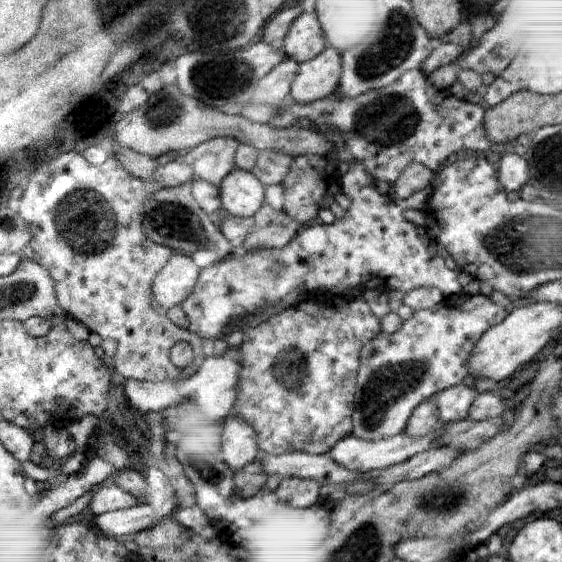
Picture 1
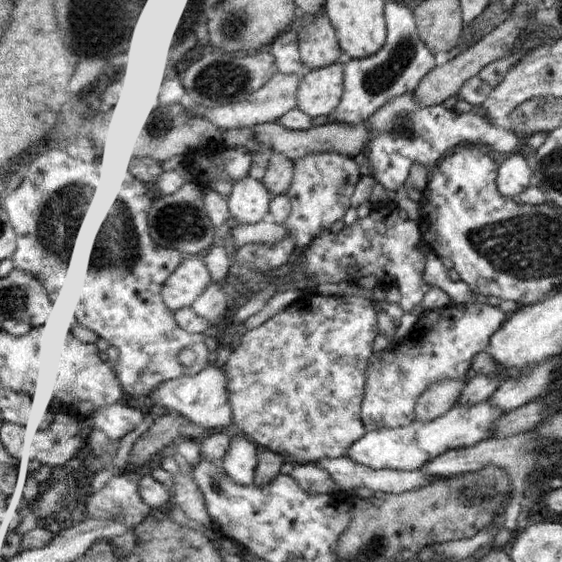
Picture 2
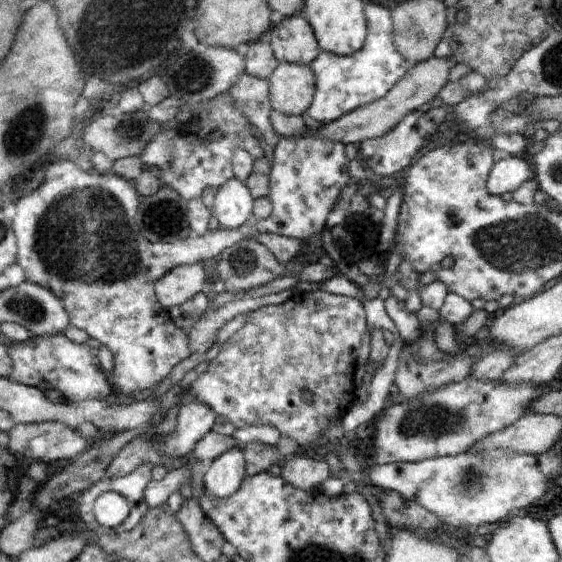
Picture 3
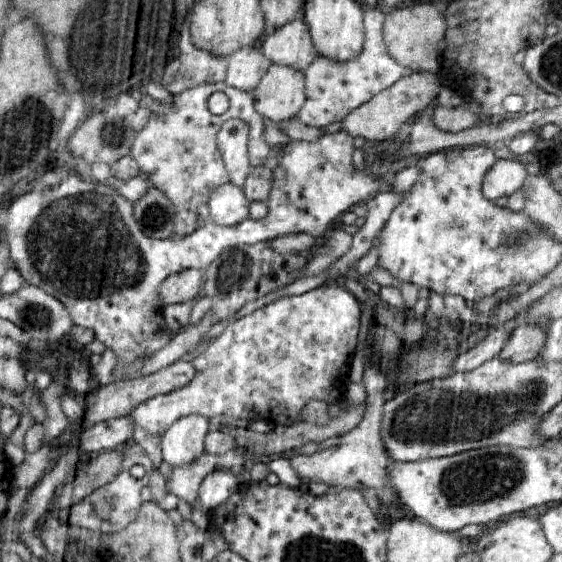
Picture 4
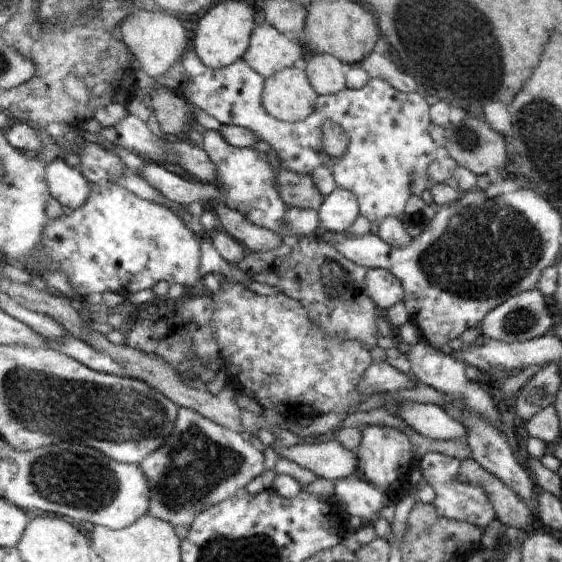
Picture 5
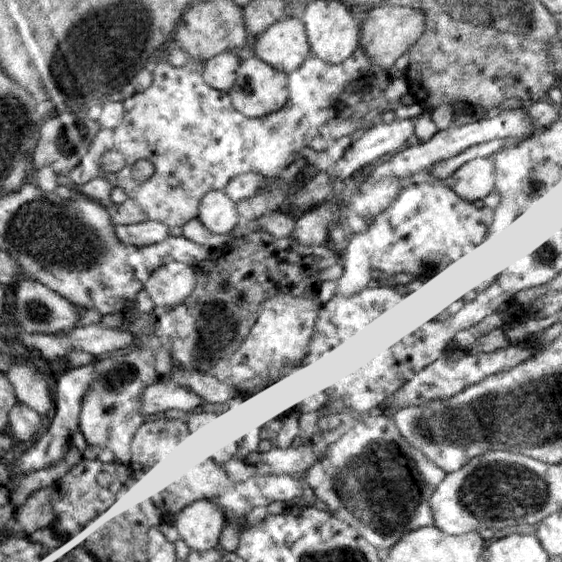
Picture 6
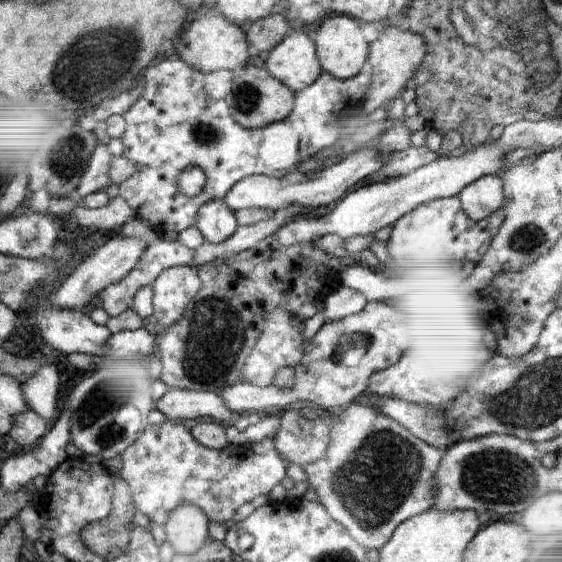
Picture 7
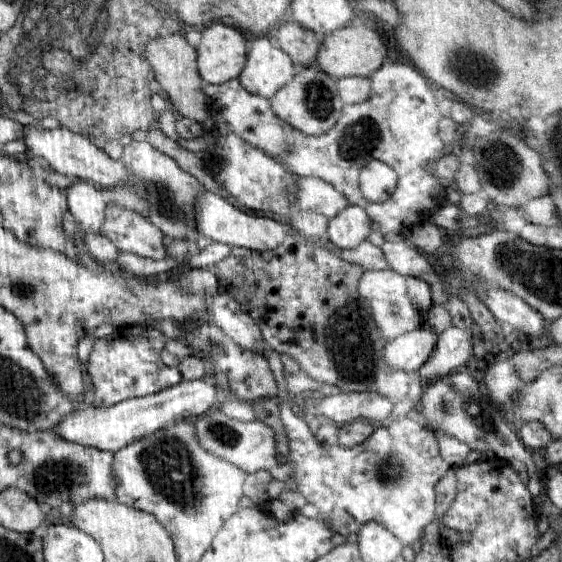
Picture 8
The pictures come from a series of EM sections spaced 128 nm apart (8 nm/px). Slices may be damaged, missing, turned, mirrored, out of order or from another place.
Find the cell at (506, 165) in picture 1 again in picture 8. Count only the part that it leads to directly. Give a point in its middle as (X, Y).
(88, 204)

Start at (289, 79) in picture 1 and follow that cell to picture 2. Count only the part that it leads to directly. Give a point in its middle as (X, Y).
(278, 96)

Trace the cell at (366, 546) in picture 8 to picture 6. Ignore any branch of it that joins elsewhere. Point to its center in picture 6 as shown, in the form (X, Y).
(200, 527)

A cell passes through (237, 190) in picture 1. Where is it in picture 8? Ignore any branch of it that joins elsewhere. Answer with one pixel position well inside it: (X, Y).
(350, 228)

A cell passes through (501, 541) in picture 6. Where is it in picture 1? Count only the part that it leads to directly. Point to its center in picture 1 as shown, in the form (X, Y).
(540, 546)

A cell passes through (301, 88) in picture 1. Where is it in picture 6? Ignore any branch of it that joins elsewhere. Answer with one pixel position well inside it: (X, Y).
(259, 90)

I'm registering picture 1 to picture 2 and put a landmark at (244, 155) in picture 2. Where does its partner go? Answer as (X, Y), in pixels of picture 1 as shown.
(231, 151)

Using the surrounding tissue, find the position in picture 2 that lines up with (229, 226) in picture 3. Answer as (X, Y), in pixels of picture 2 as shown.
(238, 229)

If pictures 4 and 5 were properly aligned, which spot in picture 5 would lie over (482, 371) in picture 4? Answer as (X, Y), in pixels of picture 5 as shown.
(79, 371)

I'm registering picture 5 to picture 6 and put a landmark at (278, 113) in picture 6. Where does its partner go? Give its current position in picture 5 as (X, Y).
(277, 121)

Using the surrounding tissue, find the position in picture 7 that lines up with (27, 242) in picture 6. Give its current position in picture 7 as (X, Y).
(38, 256)

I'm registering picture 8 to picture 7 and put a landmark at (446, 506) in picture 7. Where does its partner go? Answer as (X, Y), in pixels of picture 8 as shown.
(115, 506)

